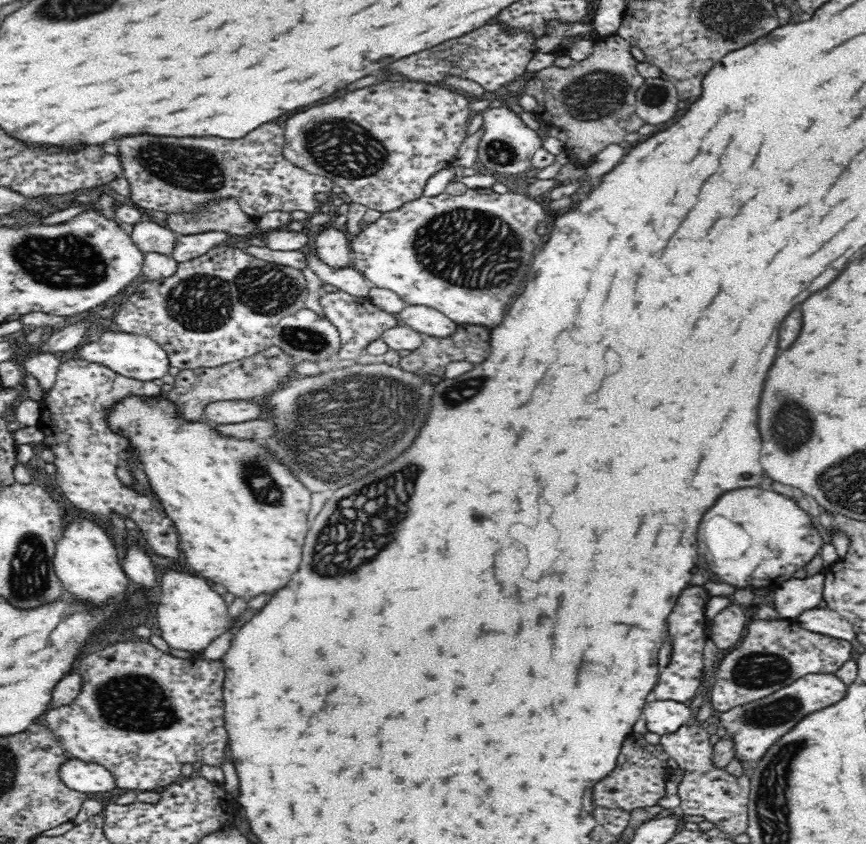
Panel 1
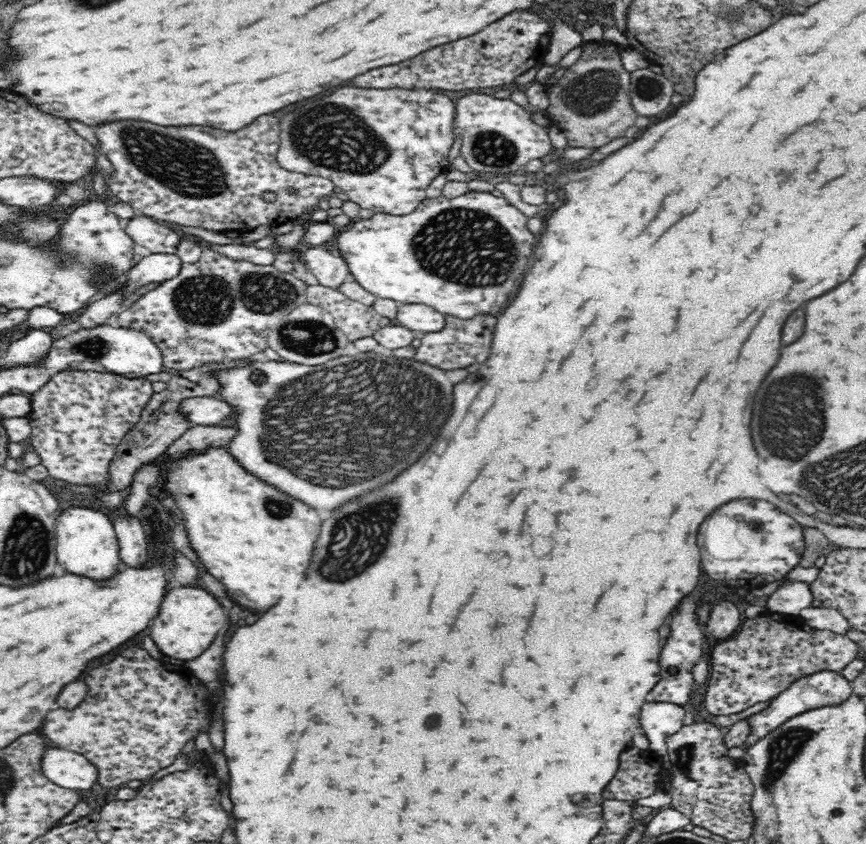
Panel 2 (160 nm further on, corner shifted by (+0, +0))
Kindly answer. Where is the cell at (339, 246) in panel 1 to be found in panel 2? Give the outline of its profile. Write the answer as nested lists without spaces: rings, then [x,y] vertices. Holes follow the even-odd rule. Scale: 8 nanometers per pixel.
[[[313,247],[301,257],[305,266],[314,274],[318,285],[338,289],[351,276],[341,256],[334,256],[328,248]]]

